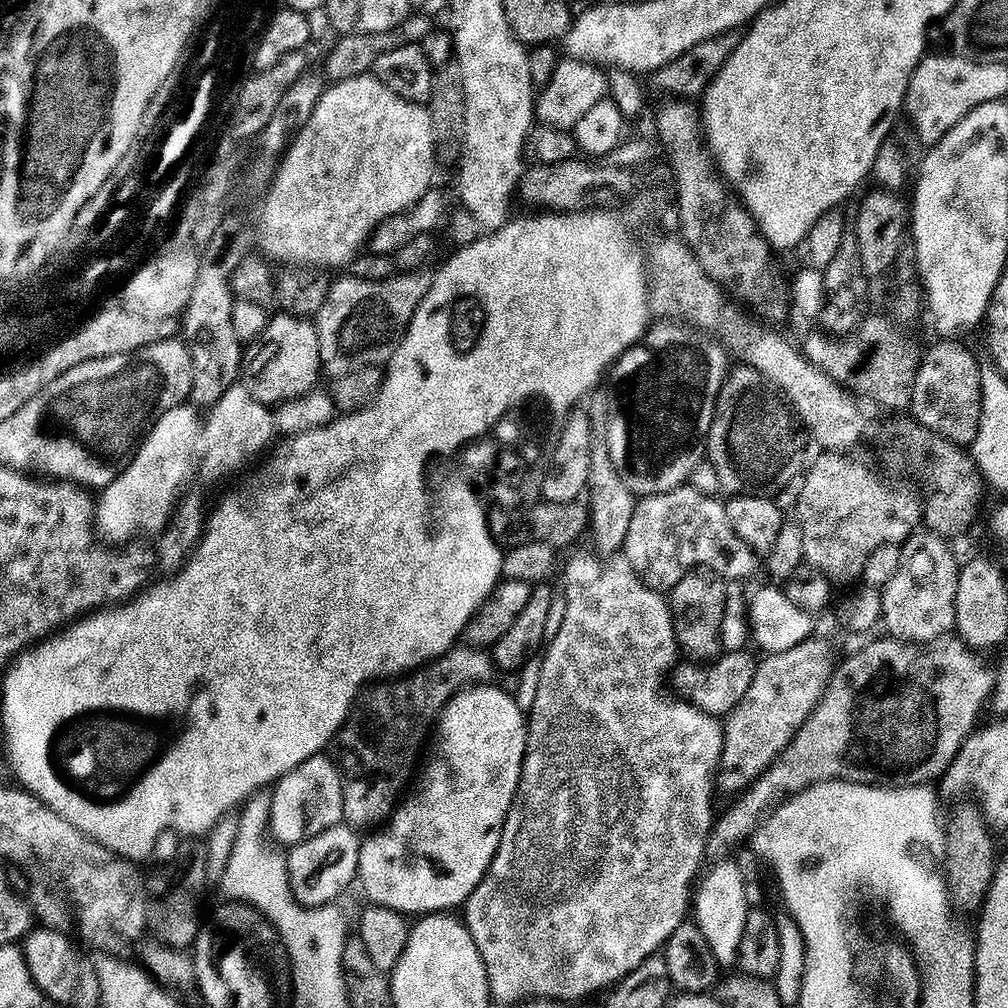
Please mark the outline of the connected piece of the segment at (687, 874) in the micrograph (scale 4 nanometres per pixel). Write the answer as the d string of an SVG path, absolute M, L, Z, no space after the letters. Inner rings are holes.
M580 552L580 553L578 553L578 554L576 554L576 555L574 555L574 556L573 556L573 557L572 557L572 558L571 558L571 559L570 559L570 560L569 560L569 562L568 562L568 564L567 564L567 566L566 566L566 570L565 570L565 572L564 572L564 594L565 594L565 596L562 596L562 598L563 598L563 601L564 601L564 603L565 603L565 604L566 604L566 606L567 606L567 610L566 610L566 616L565 616L565 618L564 618L564 622L563 622L563 623L562 623L562 629L560 629L560 633L558 633L558 636L556 636L556 638L554 638L554 640L553 640L553 641L552 641L552 642L549 642L549 643L547 643L547 646L546 646L546 649L545 649L545 652L544 652L544 653L543 653L543 656L542 656L542 657L543 657L543 668L542 668L542 674L541 674L541 682L540 682L540 683L539 683L539 689L538 689L538 698L536 698L536 699L535 699L535 703L534 703L534 708L533 708L533 711L532 711L532 712L531 712L531 713L530 713L530 715L529 715L529 716L528 716L528 717L527 717L527 722L528 722L528 753L526 753L526 755L525 755L525 756L524 756L524 774L523 774L523 776L521 776L521 778L520 778L520 789L519 789L519 790L518 790L518 791L517 791L517 792L516 792L516 800L515 800L515 802L513 802L513 804L512 804L512 809L510 809L510 810L509 810L509 812L508 812L508 818L507 818L507 820L505 820L505 821L504 821L504 840L503 840L503 842L501 842L501 843L500 843L500 847L499 847L499 848L498 848L498 850L497 850L497 851L496 851L496 854L497 854L497 857L499 857L499 860L498 860L498 862L497 862L497 863L494 863L494 864L491 864L491 865L490 865L490 867L489 867L489 868L488 868L488 873L487 873L487 874L485 874L485 876L484 876L484 877L483 877L483 878L482 878L482 882L481 882L481 883L480 883L480 885L478 885L478 886L477 886L477 888L476 888L476 889L475 889L475 890L474 890L474 894L473 894L473 895L472 895L472 897L471 897L471 898L470 898L470 899L469 899L469 900L468 900L468 902L467 902L467 905L466 905L466 907L465 907L465 908L464 908L464 909L463 909L463 912L464 912L464 911L465 911L465 912L464 912L464 913L463 913L463 912L462 912L462 919L463 919L463 921L464 921L464 923L465 923L465 924L467 924L467 925L468 925L468 933L470 933L470 935L471 935L471 936L472 936L472 938L473 938L473 940L474 940L474 946L476 946L476 947L477 947L477 948L478 948L478 954L479 954L479 955L480 955L480 957L481 957L481 958L482 958L482 962L483 962L483 963L484 963L484 966L485 966L485 968L486 968L486 974L487 974L487 975L488 975L488 991L489 991L489 993L490 993L490 996L491 996L491 999L492 999L492 1000L493 1000L493 1001L495 1001L495 1003L496 1003L496 1000L497 1000L497 1002L498 1002L498 1003L500 1003L500 1004L520 1004L520 1003L521 1003L521 1004L520 1004L520 1005L523 1005L523 1004L524 1004L524 1003L525 1003L525 1002L527 1002L527 1001L529 1001L529 1000L554 1000L554 1001L557 1001L557 1002L563 1002L563 1000L584 1000L584 999L586 999L586 998L587 998L587 996L592 996L592 995L594 995L594 994L595 994L595 992L600 992L600 991L602 991L602 990L603 990L603 988L606 988L606 989L605 989L605 990L612 990L612 989L613 989L613 988L614 988L614 987L615 987L615 986L616 986L616 985L617 985L617 984L619 984L619 983L620 983L620 981L622 981L622 980L624 980L624 979L625 979L625 978L626 978L626 977L628 977L628 976L629 976L629 975L631 975L631 974L632 974L632 973L637 973L637 972L638 972L638 970L639 970L639 968L640 968L640 966L641 966L641 965L642 965L642 964L644 964L644 963L645 963L645 962L646 962L646 961L648 961L648 960L649 960L649 959L651 959L651 958L652 958L652 957L655 957L655 956L656 956L656 955L657 955L657 953L659 953L659 952L660 952L660 951L661 951L661 949L663 949L663 948L664 948L664 947L665 947L665 945L667 945L667 942L668 942L668 940L669 940L669 938L670 938L670 937L672 937L672 936L673 936L673 935L674 935L674 934L675 934L675 932L676 932L676 931L677 931L677 930L678 930L678 929L679 929L679 928L680 928L680 927L681 927L681 926L682 926L682 925L683 925L683 924L685 924L685 923L686 923L686 921L687 921L687 920L688 920L688 919L689 919L689 916L690 916L690 905L691 905L691 904L692 904L692 903L693 903L693 900L694 900L694 885L695 885L695 884L696 884L696 883L697 883L697 880L698 880L698 877L699 877L699 876L700 876L700 875L701 875L701 872L702 872L702 869L701 869L701 870L700 870L700 867L702 867L702 866L703 866L703 864L704 864L704 860L705 860L705 861L706 861L706 855L707 855L707 853L708 853L708 836L709 836L709 834L711 834L711 833L712 833L712 826L713 826L713 823L714 823L714 815L713 815L713 816L712 816L712 788L713 788L713 792L714 792L714 781L715 781L715 780L716 780L716 779L717 779L717 776L718 776L718 773L719 773L719 770L720 770L720 759L721 759L721 758L722 758L722 750L723 750L723 749L724 749L724 724L723 724L723 723L721 723L721 721L720 721L720 720L719 720L719 719L717 719L717 717L714 717L714 716L708 716L708 715L706 715L706 714L705 714L705 713L704 713L704 712L702 712L702 711L700 711L700 709L698 709L698 708L694 708L694 707L692 707L692 705L691 705L691 704L689 704L689 703L688 703L688 701L687 701L687 700L685 700L685 699L683 699L683 698L677 698L677 697L676 697L676 696L675 696L675 695L672 695L672 694L669 694L669 696L667 696L667 694L666 694L666 693L664 693L664 684L665 684L665 688L666 688L666 681L667 681L667 680L668 680L668 679L669 679L669 676L670 676L670 673L671 673L671 672L672 672L672 671L673 671L673 669L675 669L675 668L676 668L676 667L677 667L677 664L678 664L678 659L677 659L677 660L676 660L676 652L677 652L677 653L678 653L678 641L677 641L677 639L676 639L676 621L675 621L675 620L673 620L673 618L672 618L672 610L671 610L671 607L670 607L670 604L669 604L669 601L668 601L668 600L667 600L667 599L665 599L665 597L664 597L664 596L663 596L663 595L661 595L661 593L658 593L658 592L653 592L653 591L652 591L652 589L651 589L651 588L648 588L648 587L647 587L647 586L646 586L646 585L645 585L645 584L644 584L644 581L643 581L643 580L642 580L642 579L641 579L641 578L640 578L640 577L639 577L639 576L637 576L637 574L636 574L636 573L635 573L635 572L634 572L634 571L632 571L632 569L630 569L630 568L628 568L628 567L626 567L626 566L621 566L621 568L618 568L618 567L616 567L616 566L614 566L614 565L612 565L612 562L610 562L610 563L604 563L604 562L603 562L603 561L602 561L602 560L601 560L601 559L600 559L600 558L599 558L599 557L598 557L598 556L597 556L597 555L594 555L594 554L593 554L593 553L590 553L590 554L588 554L588 553L586 553L586 552ZM631 866L635 866L635 868L636 868L636 869L634 869L634 870L633 870L633 872L630 872L630 871L629 871L629 870L628 870L628 869L630 869L630 868L631 868ZM633 954L636 954L636 955L637 955L637 958L635 958L635 959L634 959L634 960L632 960L632 955L633 955Z

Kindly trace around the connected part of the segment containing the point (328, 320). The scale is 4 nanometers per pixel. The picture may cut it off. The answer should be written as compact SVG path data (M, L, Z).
M427 271L409 272L377 281L348 276L331 285L325 305L314 320L320 343L320 366L329 381L341 380L367 368L383 369L391 362L416 308L430 294L433 277L428 275Z

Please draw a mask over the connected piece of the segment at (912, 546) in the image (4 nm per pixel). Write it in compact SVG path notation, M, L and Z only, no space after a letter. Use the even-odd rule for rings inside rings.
M917 534L900 548L900 561L894 578L890 578L890 582L882 589L882 624L888 627L887 635L891 639L903 640L913 646L927 646L953 635L956 626L956 587L961 565L956 564L955 554L944 544L947 543L935 534Z

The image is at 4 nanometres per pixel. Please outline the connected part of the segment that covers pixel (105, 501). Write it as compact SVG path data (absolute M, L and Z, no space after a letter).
M243 386L231 388L205 415L208 416L205 420L199 415L203 416L195 407L181 406L156 423L148 439L141 443L140 452L132 465L109 488L103 489L101 496L104 497L98 500L98 532L101 537L104 535L106 539L113 540L116 546L127 545L140 535L159 537L168 527L172 511L185 491L183 488L195 478L200 467L212 476L232 476L247 464L255 465L273 447L272 436L277 435L273 413L269 405L259 404Z

